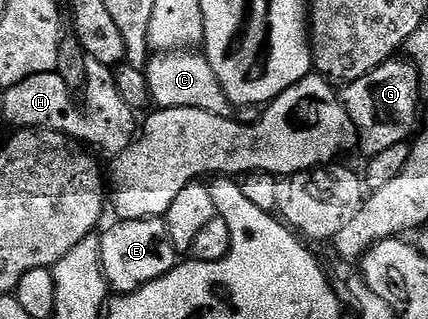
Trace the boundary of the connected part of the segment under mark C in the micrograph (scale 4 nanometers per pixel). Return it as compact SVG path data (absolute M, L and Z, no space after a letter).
M173 50L164 54L155 52L145 67L152 101L159 108L196 108L212 114L229 117L234 106L222 91L222 85L203 54L191 50Z

